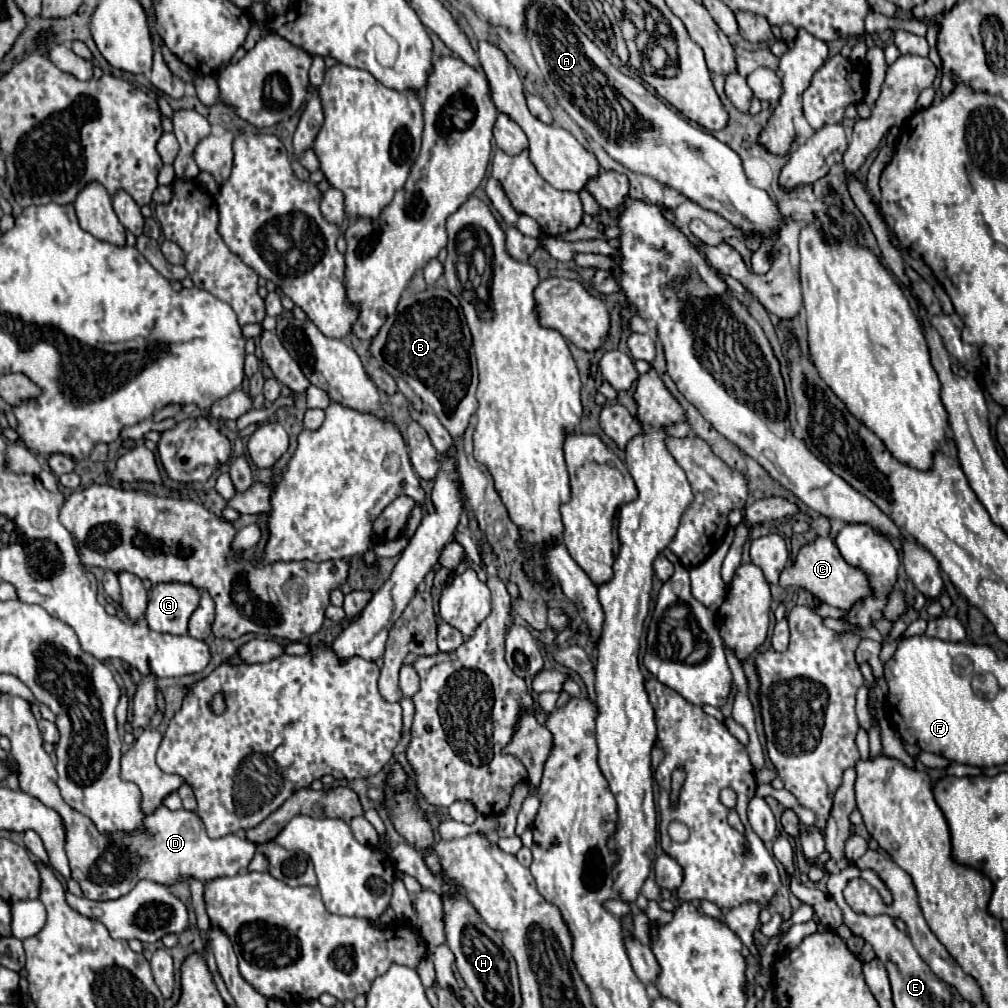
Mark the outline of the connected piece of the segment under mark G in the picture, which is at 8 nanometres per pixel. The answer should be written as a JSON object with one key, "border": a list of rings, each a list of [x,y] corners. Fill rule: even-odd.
{"border":[[[154,584],[148,590],[148,628],[168,634],[186,634],[188,616],[192,616],[198,602],[200,592],[192,584]]]}

